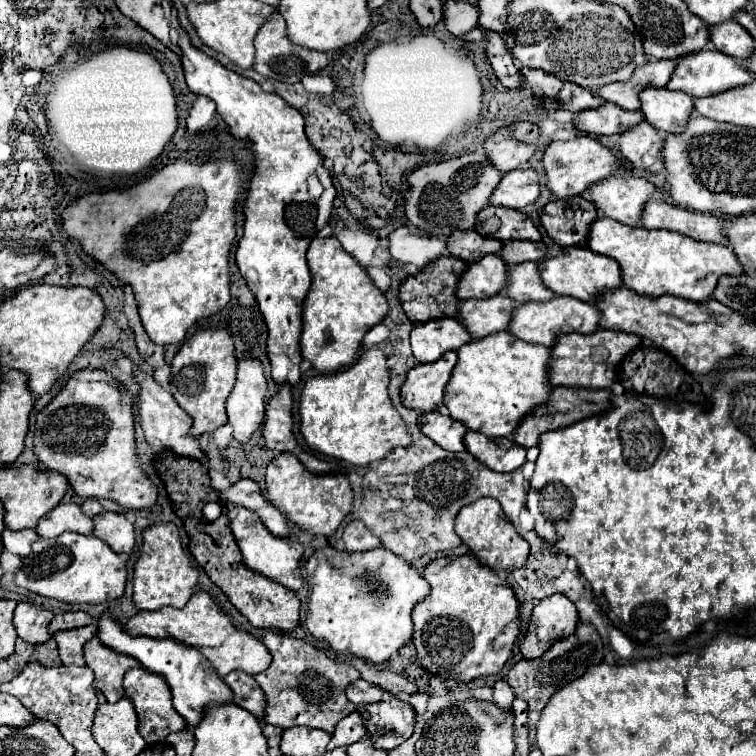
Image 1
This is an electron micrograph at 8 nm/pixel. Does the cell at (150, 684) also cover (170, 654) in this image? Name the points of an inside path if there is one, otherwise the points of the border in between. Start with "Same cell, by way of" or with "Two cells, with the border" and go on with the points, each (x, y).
Two cells, with the border (141, 666), (146, 671), (155, 673), (162, 677), (162, 679), (165, 679), (171, 691), (174, 709), (184, 717), (188, 727)

